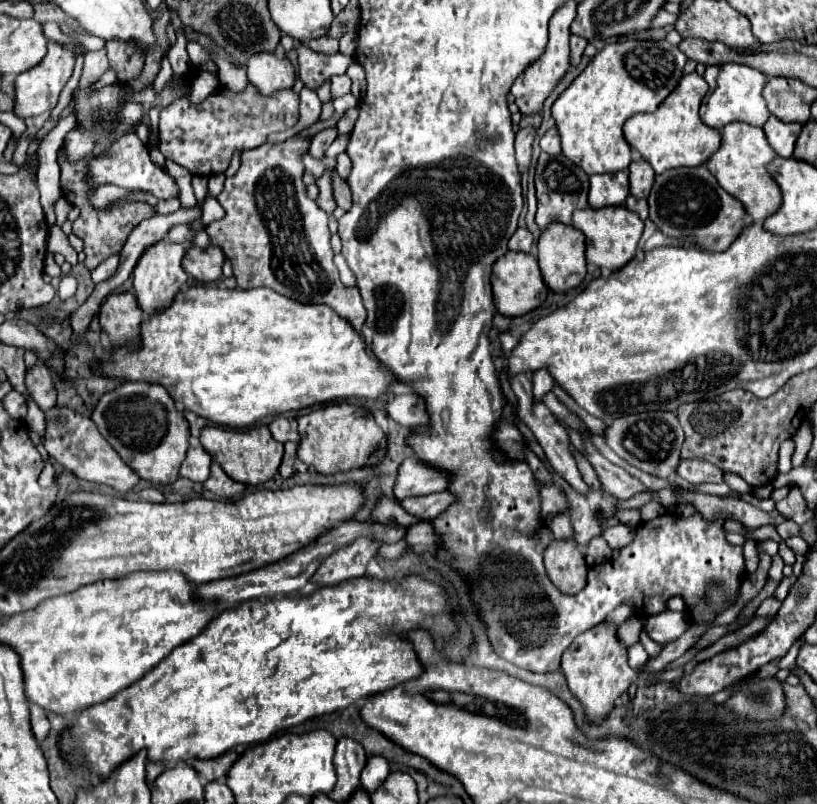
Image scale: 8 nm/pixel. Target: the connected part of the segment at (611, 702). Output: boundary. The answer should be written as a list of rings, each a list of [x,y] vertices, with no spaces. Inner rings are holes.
[[[603,623],[585,631],[583,635],[579,635],[579,639],[575,639],[575,643],[571,643],[571,647],[567,647],[567,651],[563,653],[563,659],[561,659],[561,671],[565,673],[569,691],[585,707],[587,721],[597,723],[597,725],[599,725],[599,719],[603,719],[603,715],[607,715],[607,711],[611,711],[611,707],[615,707],[615,701],[629,689],[629,685],[633,685],[633,683],[643,685],[654,679],[661,682],[676,681],[684,673],[683,667],[654,674],[635,673],[627,665],[627,647],[621,645],[615,631],[617,631],[615,627],[603,625]]]

